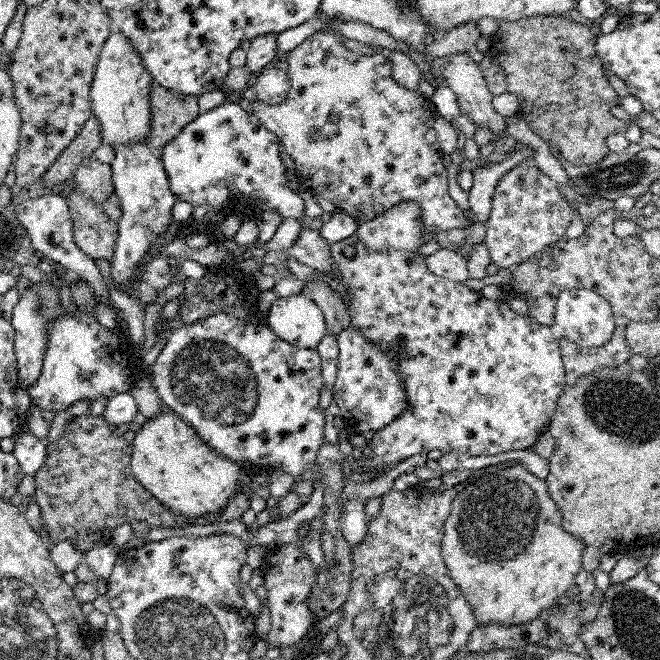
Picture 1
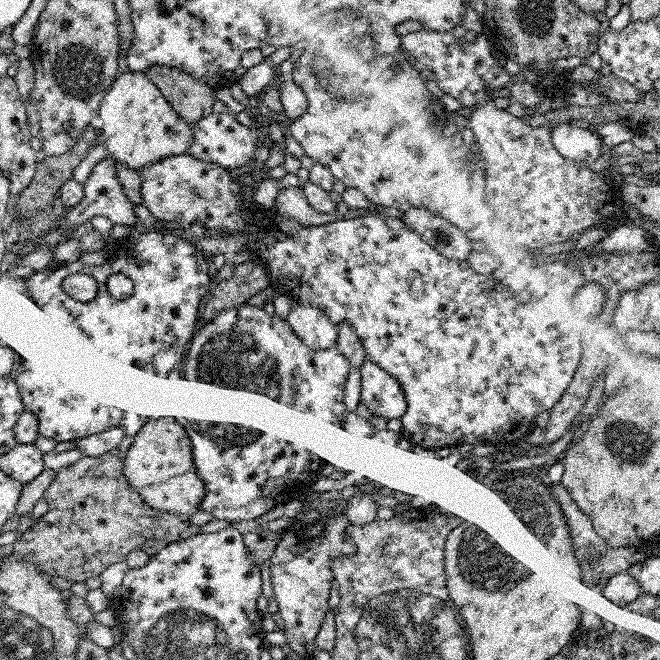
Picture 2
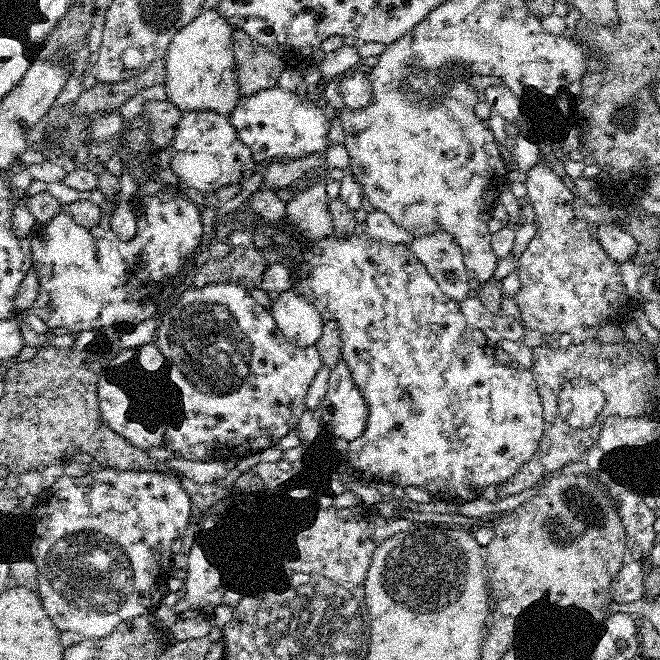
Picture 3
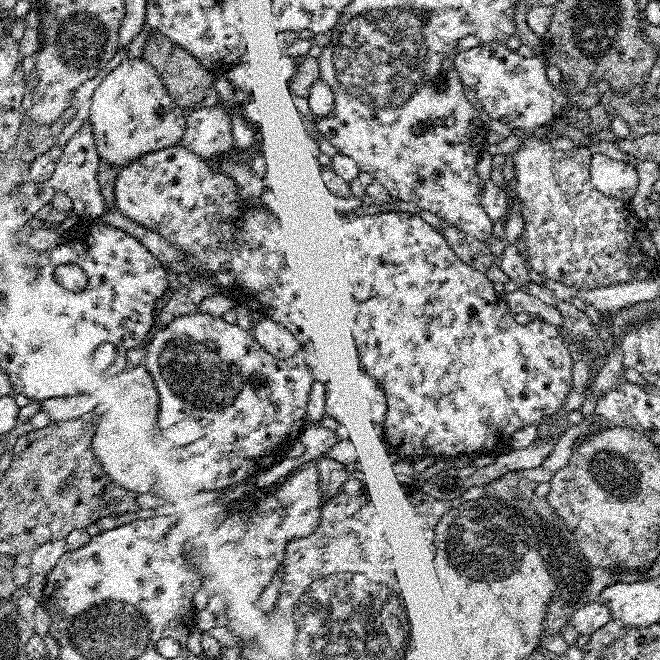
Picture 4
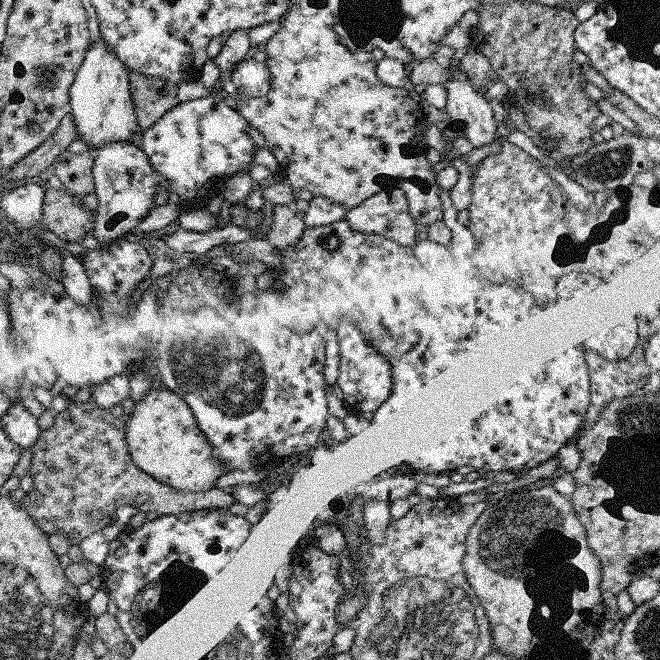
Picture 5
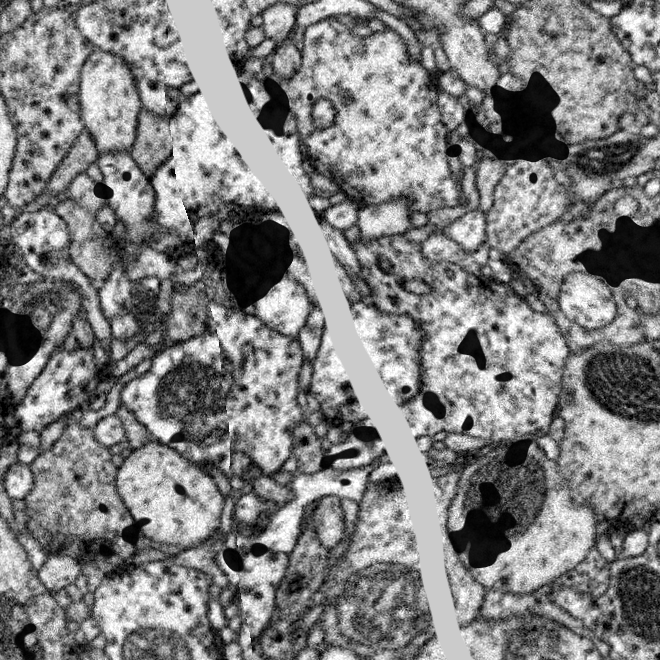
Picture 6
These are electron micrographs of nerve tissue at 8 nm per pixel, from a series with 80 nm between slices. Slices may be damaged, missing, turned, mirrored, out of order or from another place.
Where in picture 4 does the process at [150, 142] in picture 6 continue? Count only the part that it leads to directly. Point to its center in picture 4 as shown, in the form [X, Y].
[187, 81]

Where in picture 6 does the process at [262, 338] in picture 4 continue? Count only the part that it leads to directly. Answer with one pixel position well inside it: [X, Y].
[283, 304]

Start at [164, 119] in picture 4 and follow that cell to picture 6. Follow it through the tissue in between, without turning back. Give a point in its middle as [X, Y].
[110, 102]

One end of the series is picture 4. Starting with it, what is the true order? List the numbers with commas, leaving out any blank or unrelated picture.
4, 2, 3, 5, 1, 6

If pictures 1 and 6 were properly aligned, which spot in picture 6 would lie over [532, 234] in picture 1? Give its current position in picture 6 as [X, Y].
[536, 216]

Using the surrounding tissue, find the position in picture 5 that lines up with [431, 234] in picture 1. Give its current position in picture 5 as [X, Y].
[411, 224]

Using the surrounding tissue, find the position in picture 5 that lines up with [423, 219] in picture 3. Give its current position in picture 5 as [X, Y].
[363, 186]

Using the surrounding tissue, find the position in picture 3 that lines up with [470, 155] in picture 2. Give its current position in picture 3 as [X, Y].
[519, 223]

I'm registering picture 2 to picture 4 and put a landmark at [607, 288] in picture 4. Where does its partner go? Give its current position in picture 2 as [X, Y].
[595, 247]

